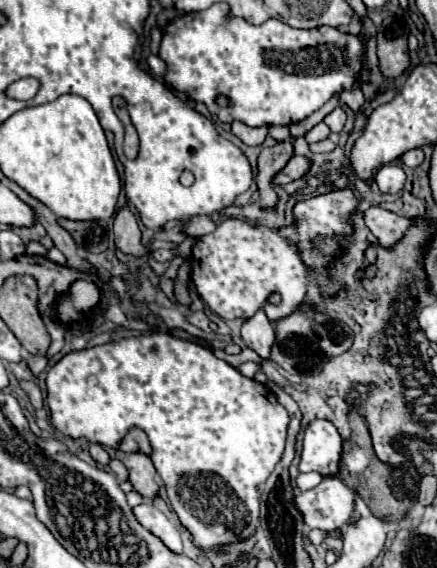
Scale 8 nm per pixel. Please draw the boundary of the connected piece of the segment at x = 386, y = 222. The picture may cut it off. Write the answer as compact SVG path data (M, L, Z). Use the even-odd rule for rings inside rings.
M378 205L368 207L364 211L364 221L382 245L392 245L392 241L396 241L396 237L400 237L400 233L404 233L404 229L408 229L408 221L404 221L402 217L396 217L394 213L390 213Z

